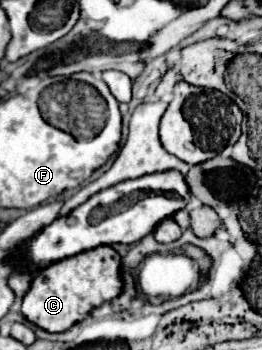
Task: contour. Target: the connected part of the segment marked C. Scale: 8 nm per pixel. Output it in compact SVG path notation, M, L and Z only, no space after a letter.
M98 246L76 256L52 262L34 280L24 296L22 314L46 332L64 332L86 318L94 308L122 294L122 258L112 246Z

